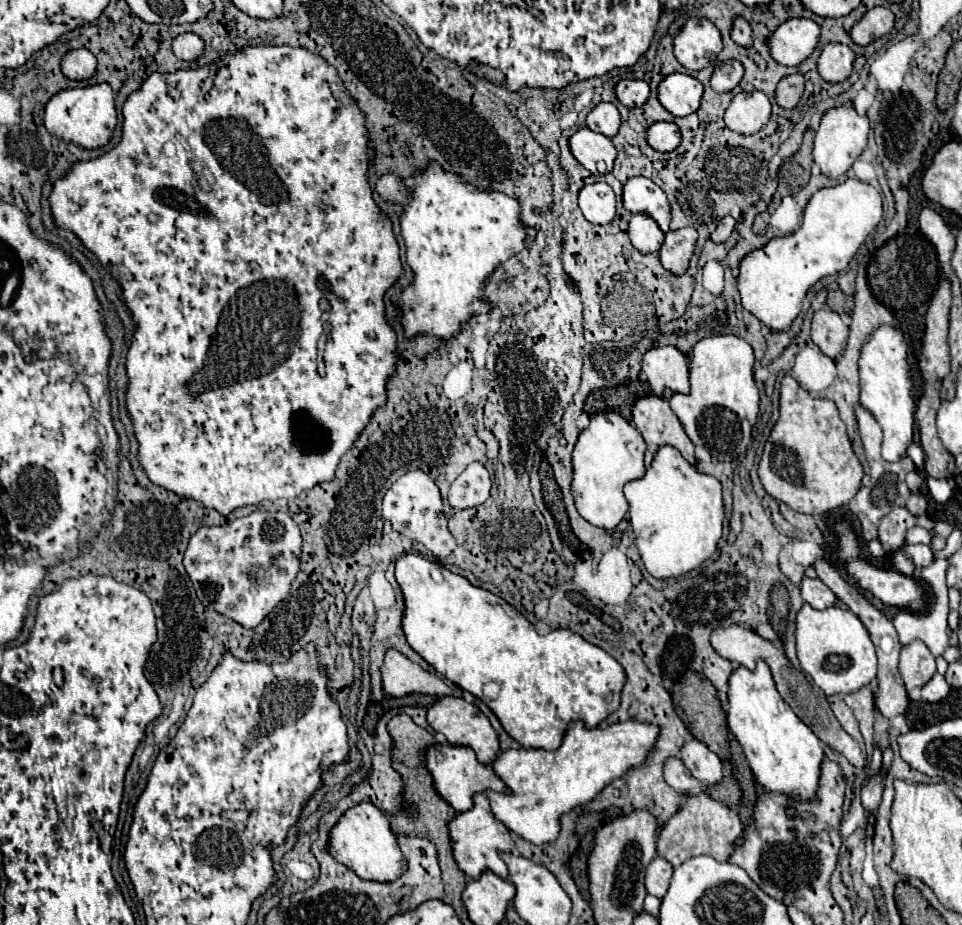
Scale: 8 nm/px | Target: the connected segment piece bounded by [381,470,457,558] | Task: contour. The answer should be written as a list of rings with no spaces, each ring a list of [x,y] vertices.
[[[413,470],[401,476],[397,482],[393,482],[391,488],[383,496],[381,512],[383,512],[383,518],[391,522],[391,528],[395,532],[409,536],[415,542],[425,544],[425,548],[431,550],[435,558],[443,558],[451,554],[453,548],[457,546],[453,534],[447,530],[447,516],[443,510],[441,492],[427,472]]]

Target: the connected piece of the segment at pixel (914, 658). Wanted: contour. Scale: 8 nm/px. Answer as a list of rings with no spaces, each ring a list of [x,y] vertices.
[[[913,640],[901,650],[899,672],[907,690],[921,688],[935,674],[935,656],[921,644],[921,640]]]

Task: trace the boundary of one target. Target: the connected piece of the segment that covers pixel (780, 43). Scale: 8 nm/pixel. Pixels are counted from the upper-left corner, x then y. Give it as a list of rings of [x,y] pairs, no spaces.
[[[789,18],[769,36],[769,52],[773,60],[785,66],[801,64],[817,46],[819,26],[807,18]]]

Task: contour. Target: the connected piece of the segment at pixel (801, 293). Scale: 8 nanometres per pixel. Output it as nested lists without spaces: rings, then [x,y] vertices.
[[[847,178],[837,186],[819,188],[807,202],[803,222],[795,232],[771,238],[763,248],[745,254],[741,260],[737,288],[743,308],[767,328],[787,330],[799,314],[807,290],[819,278],[845,270],[881,216],[881,194],[867,182]]]

